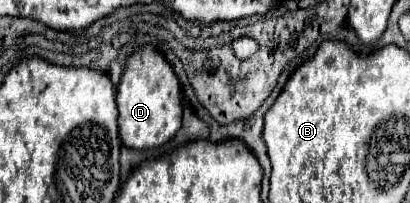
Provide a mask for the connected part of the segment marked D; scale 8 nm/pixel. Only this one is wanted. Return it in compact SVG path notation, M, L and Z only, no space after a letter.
M151 47L137 49L125 63L117 89L119 137L129 149L153 149L165 145L181 129L181 83L171 63Z

